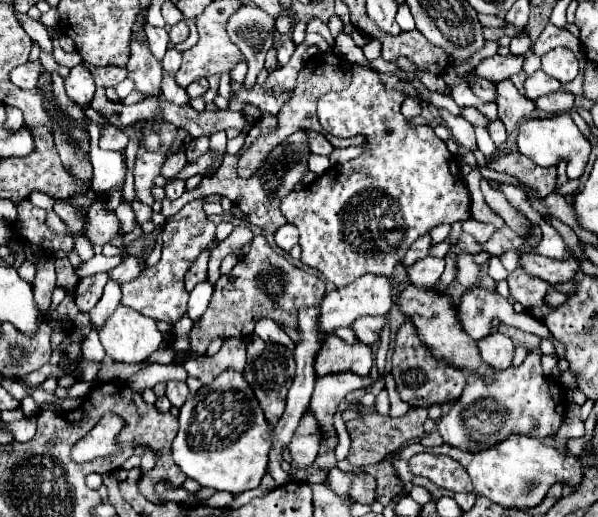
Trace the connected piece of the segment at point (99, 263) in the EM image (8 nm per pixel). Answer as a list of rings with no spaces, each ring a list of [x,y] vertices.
[[[96,254],[92,260],[82,262],[78,268],[74,268],[74,274],[78,278],[84,278],[84,276],[90,276],[90,274],[96,274],[96,272],[108,272],[108,270],[116,268],[118,264],[120,264],[120,258],[118,256],[106,258],[104,254]]]

